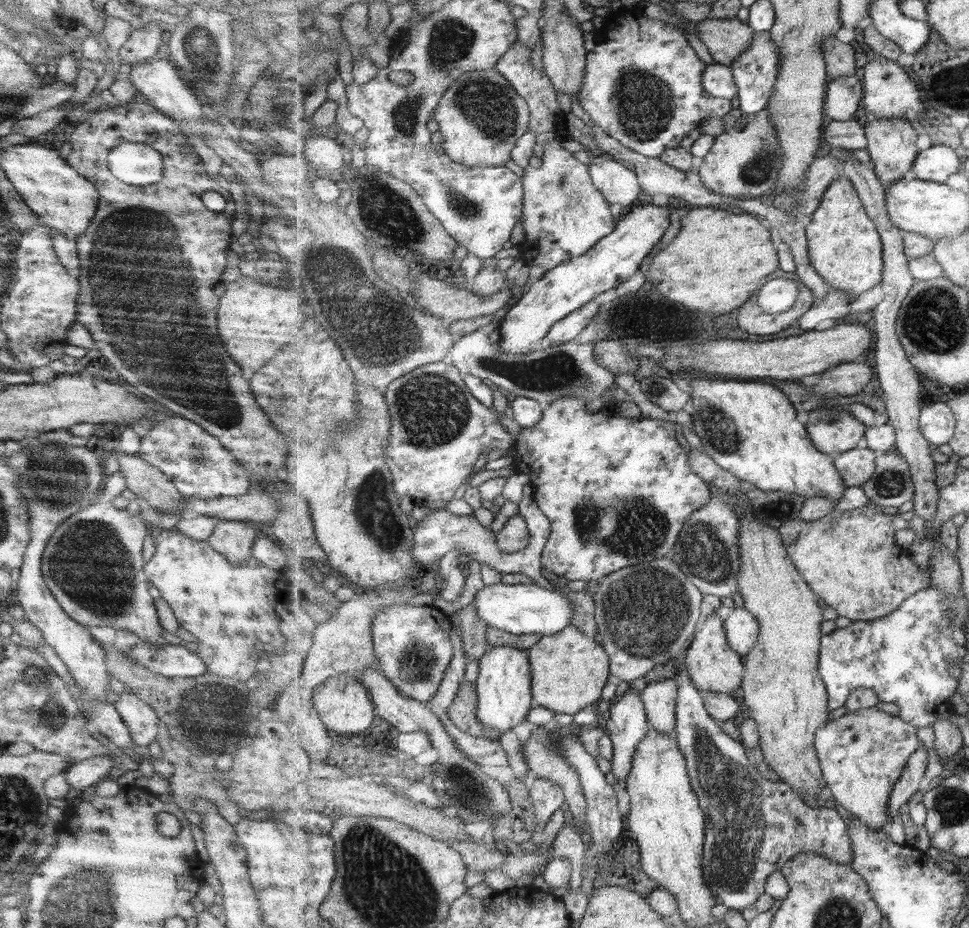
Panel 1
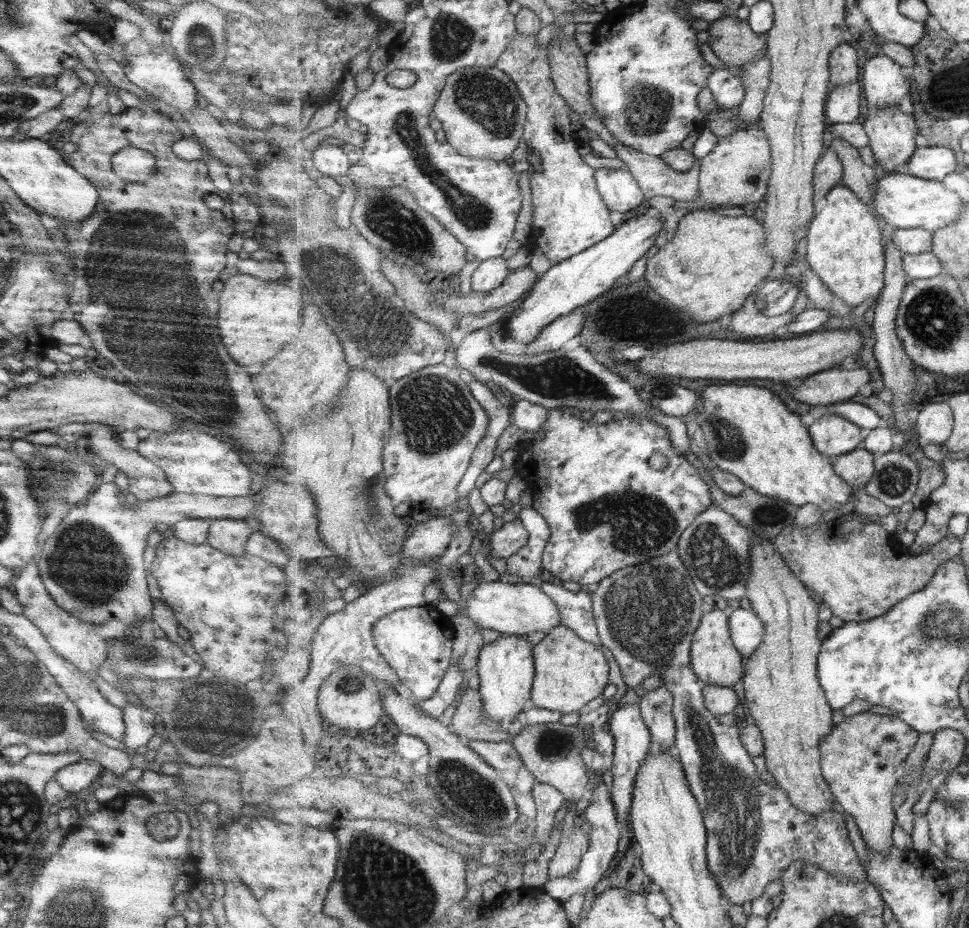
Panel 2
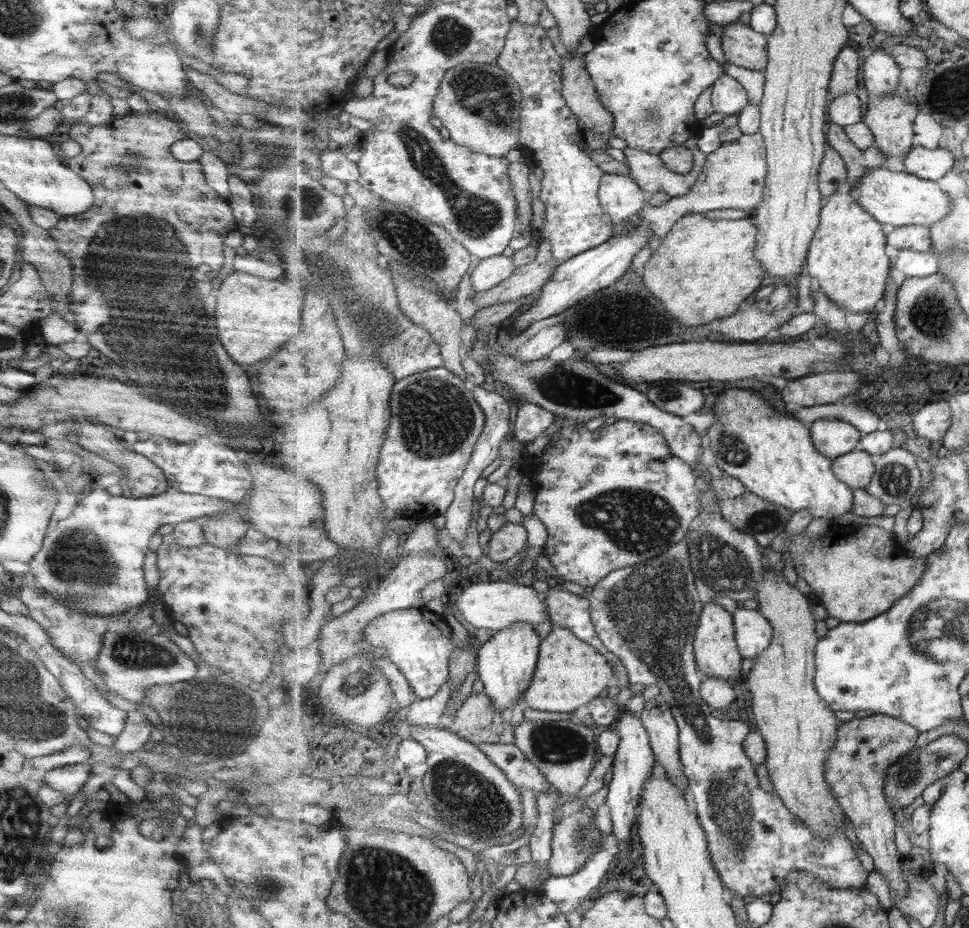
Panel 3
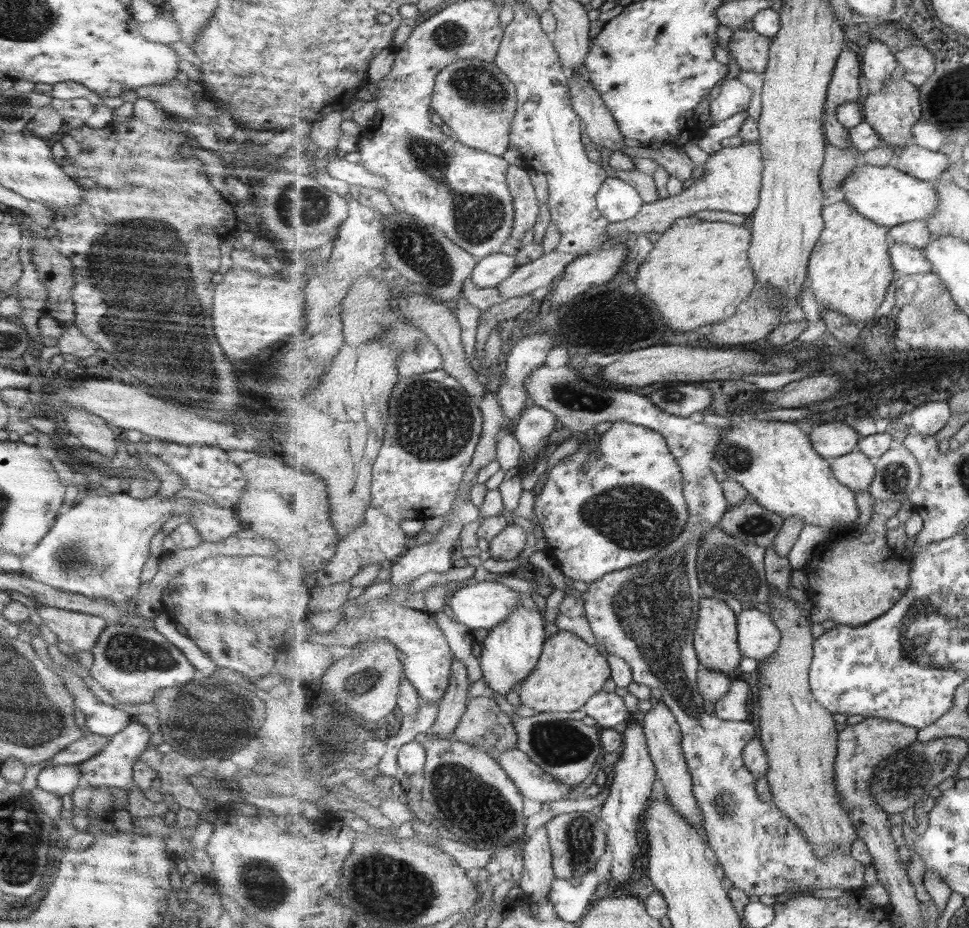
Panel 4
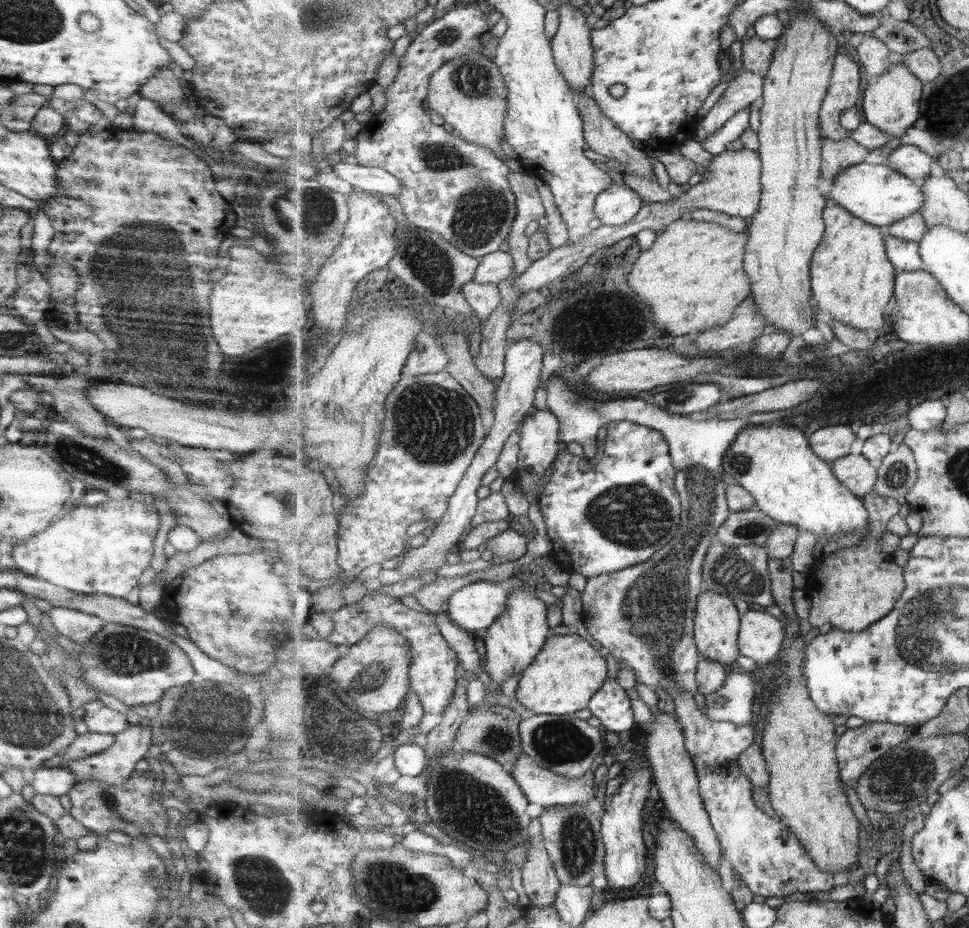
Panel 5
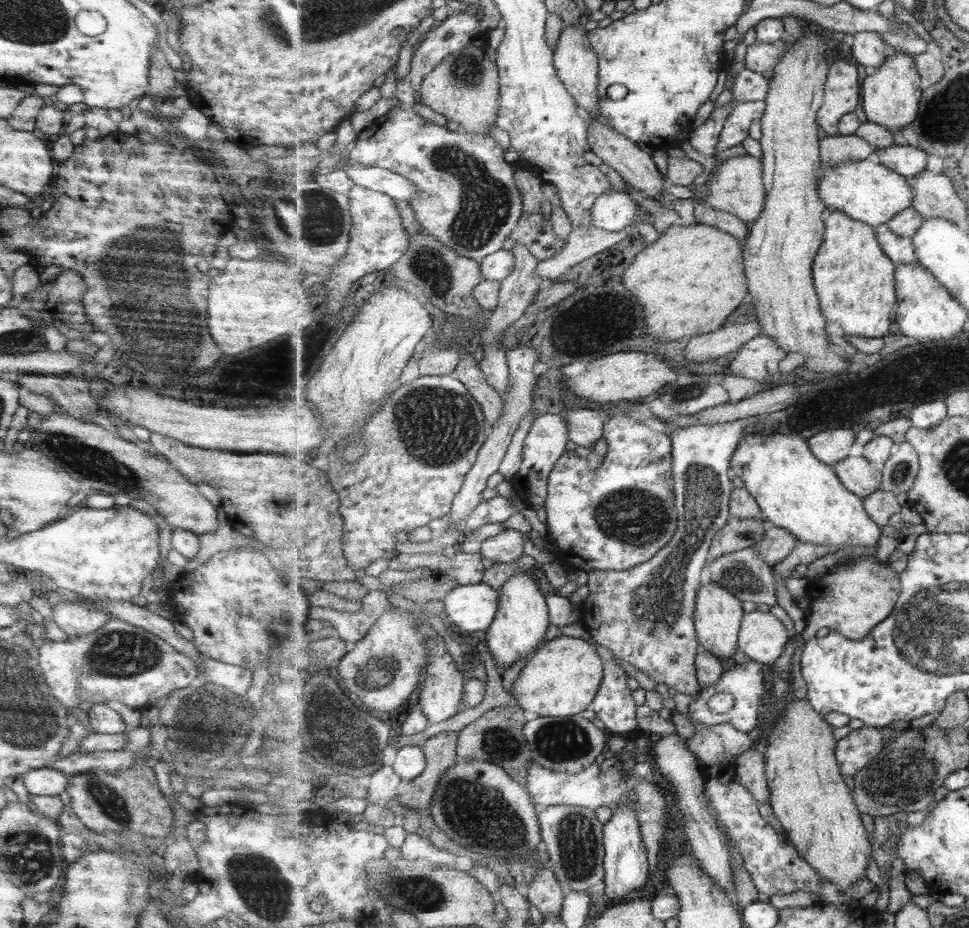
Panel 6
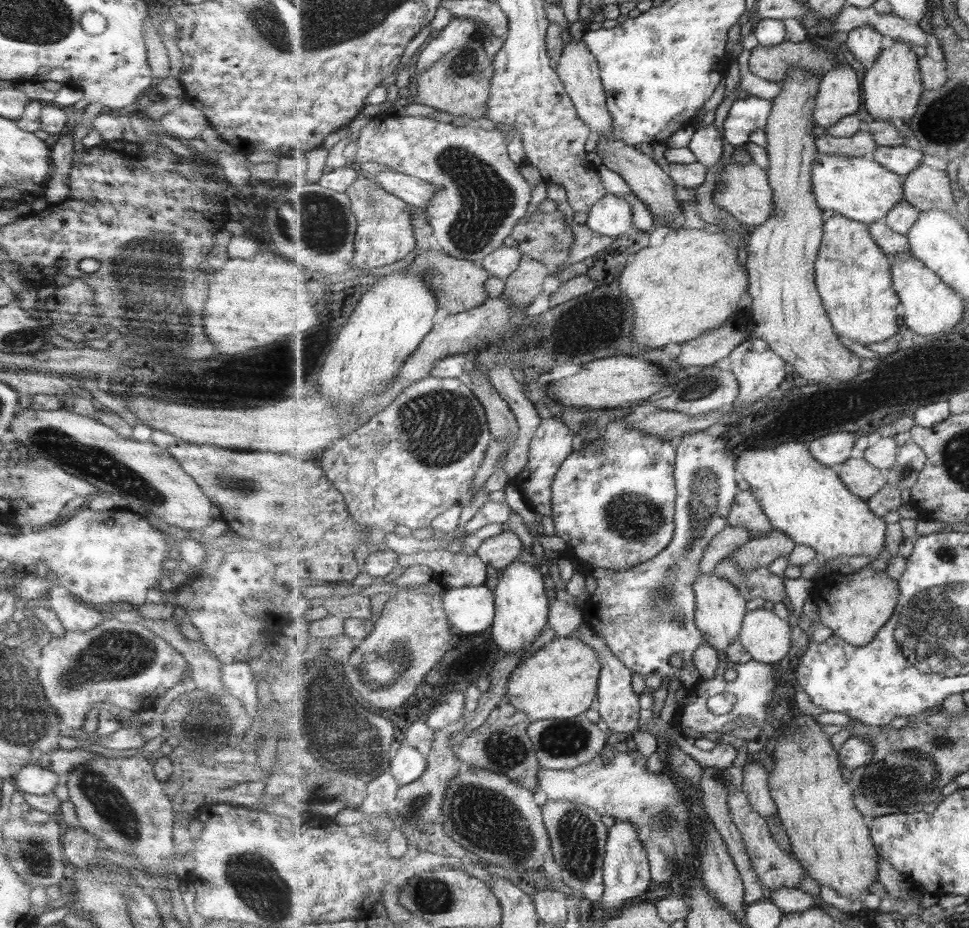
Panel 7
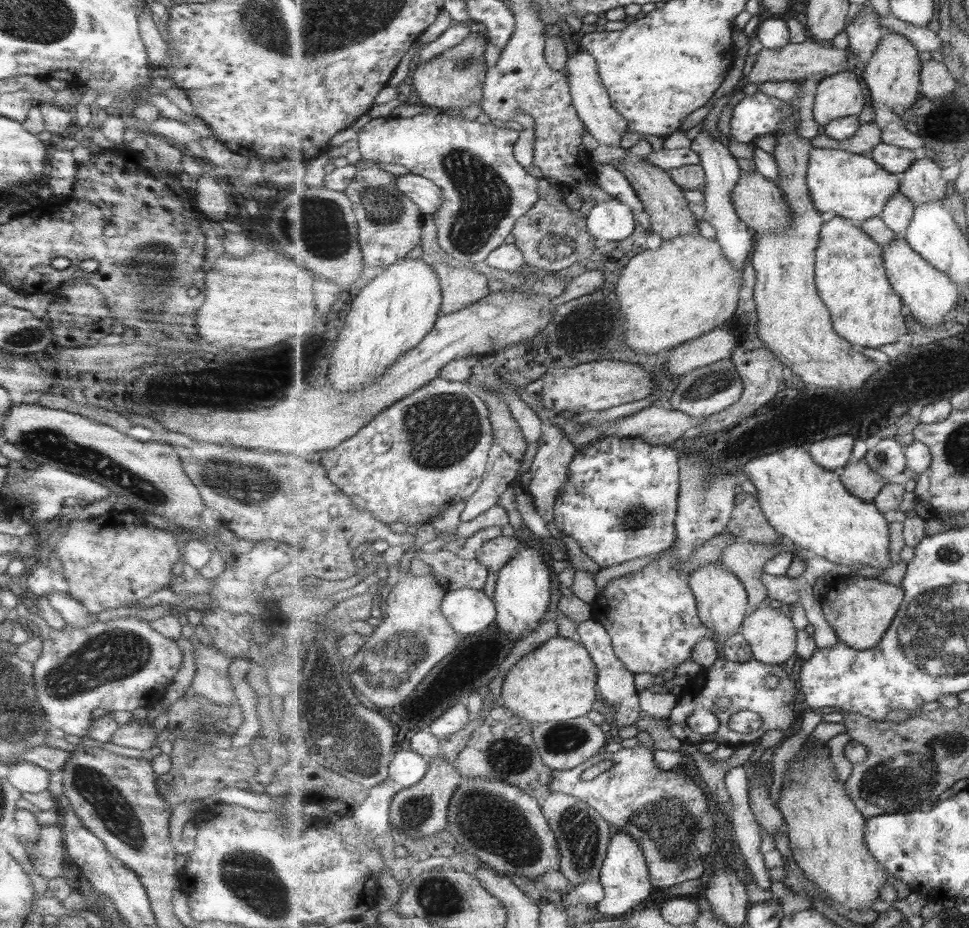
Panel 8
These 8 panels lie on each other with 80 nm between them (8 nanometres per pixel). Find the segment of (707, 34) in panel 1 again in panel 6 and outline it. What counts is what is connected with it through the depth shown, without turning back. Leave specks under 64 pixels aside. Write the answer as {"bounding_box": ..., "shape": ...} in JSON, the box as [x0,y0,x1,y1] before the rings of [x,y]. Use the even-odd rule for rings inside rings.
{"bounding_box":[746,38,791,78],"shape":[[[757,38],[754,44],[748,46],[746,66],[751,70],[771,78],[777,64],[783,60],[787,50],[791,48],[789,42],[780,40],[768,43]]]}

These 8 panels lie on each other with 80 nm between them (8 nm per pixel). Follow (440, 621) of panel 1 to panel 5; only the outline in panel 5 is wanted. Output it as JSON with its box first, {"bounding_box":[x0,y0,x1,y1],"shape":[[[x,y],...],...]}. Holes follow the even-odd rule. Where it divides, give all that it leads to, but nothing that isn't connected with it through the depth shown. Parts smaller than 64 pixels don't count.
{"bounding_box":[303,590,457,714],"shape":[[[377,590],[368,592],[360,601],[350,603],[335,612],[330,613],[334,628],[330,635],[308,635],[303,647],[315,647],[321,641],[332,642],[335,645],[344,644],[352,647],[362,641],[374,628],[386,624],[402,634],[409,643],[414,663],[411,665],[411,684],[421,699],[424,711],[430,714],[443,714],[452,701],[457,680],[457,653],[450,647],[447,639],[436,623],[436,617],[413,610],[402,604],[400,599],[391,595],[379,593]]]}

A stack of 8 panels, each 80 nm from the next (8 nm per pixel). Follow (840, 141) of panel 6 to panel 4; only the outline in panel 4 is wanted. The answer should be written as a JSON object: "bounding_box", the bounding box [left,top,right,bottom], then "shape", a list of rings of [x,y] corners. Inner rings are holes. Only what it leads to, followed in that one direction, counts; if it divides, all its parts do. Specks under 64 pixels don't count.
{"bounding_box":[820,143,863,190],"shape":[[[828,143],[824,166],[820,174],[823,188],[831,190],[831,188],[841,187],[857,167],[863,164],[863,158],[859,157],[859,154],[861,151],[856,146],[837,148]]]}

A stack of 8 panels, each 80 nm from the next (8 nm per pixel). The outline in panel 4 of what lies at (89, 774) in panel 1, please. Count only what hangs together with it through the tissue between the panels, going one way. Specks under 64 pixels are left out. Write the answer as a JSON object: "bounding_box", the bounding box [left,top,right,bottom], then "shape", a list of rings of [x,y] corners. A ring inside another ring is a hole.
{"bounding_box":[36,765,81,797],"shape":[[[49,765],[42,768],[36,777],[37,788],[60,797],[70,794],[81,784],[81,773],[76,765]]]}

